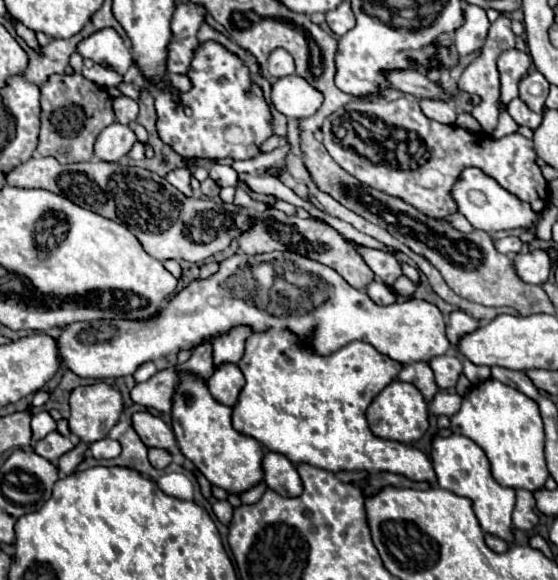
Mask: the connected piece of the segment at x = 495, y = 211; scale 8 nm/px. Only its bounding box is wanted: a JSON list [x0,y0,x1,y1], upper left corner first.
[451,168,541,232]

